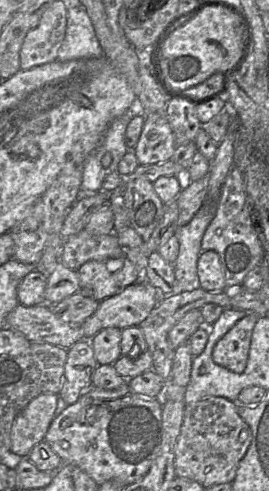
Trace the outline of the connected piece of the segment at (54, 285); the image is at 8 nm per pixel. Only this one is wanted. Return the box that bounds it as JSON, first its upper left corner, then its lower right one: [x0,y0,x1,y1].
[45,262,80,305]

